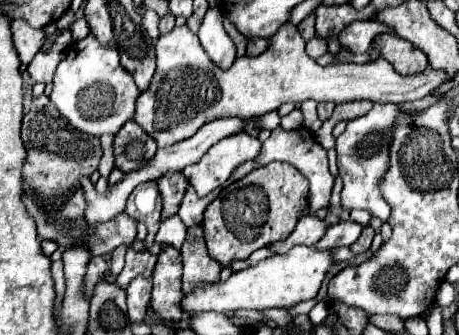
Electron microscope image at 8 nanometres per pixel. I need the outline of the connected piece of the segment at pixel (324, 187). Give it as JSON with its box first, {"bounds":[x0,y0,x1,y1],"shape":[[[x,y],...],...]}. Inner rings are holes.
{"bounds":[230,127,333,215],"shape":[[[277,127],[277,129],[271,131],[271,137],[265,141],[265,145],[267,145],[267,149],[261,149],[257,159],[245,161],[243,165],[239,165],[233,171],[233,174],[230,176],[230,184],[239,181],[241,177],[245,177],[247,173],[251,173],[253,169],[257,169],[261,165],[267,165],[271,161],[285,161],[285,163],[291,163],[293,167],[297,167],[311,183],[311,199],[309,199],[311,215],[315,215],[317,209],[323,209],[323,207],[329,205],[329,197],[331,197],[331,189],[333,189],[333,175],[327,169],[327,151],[315,141],[315,135],[307,127],[301,127],[301,129],[295,129],[295,131],[285,131],[285,129]],[[263,153],[267,155],[267,161],[261,159]]]}

